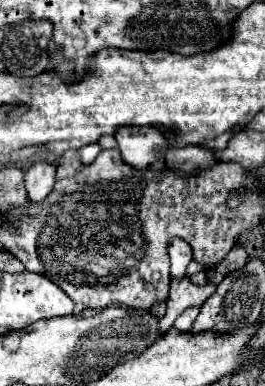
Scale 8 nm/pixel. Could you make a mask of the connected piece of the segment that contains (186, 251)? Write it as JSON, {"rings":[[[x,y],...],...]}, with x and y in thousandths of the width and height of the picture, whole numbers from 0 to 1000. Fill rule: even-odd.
{"rings":[[[657,617],[634,632],[634,653],[642,653],[642,679],[649,679],[649,715],[657,720],[694,720],[702,689],[725,674],[725,642],[709,627],[694,627],[687,617]]]}

